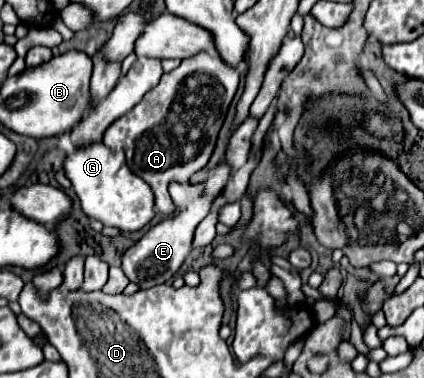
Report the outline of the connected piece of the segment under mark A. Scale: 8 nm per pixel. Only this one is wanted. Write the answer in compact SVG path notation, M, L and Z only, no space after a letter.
M200 53L192 59L184 59L174 71L164 73L160 83L150 89L130 113L106 129L102 141L108 147L124 149L128 167L152 187L160 213L174 213L168 185L172 181L188 183L190 175L208 163L238 81L238 67L230 67L216 53L214 57Z

